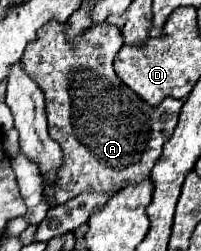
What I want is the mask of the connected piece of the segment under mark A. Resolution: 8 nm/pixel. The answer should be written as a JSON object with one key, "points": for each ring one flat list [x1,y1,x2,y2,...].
{"points":[[57,20,47,22,37,40,29,42,25,54,21,58,21,68,45,94,45,108,49,120,49,136,61,146,63,162,55,174,55,178,43,176,43,196,47,204,63,204,75,198,81,192,99,192,111,190,111,186,127,186,137,184,149,178,151,168,159,160,163,152,163,144,169,140,177,126,177,118,183,106,183,100,165,98,159,106,151,106,141,100,129,86,125,86,113,70,113,58,123,46,123,34,117,26,109,22,101,22,91,26,79,34,75,40,67,40,65,36,67,24]]}

